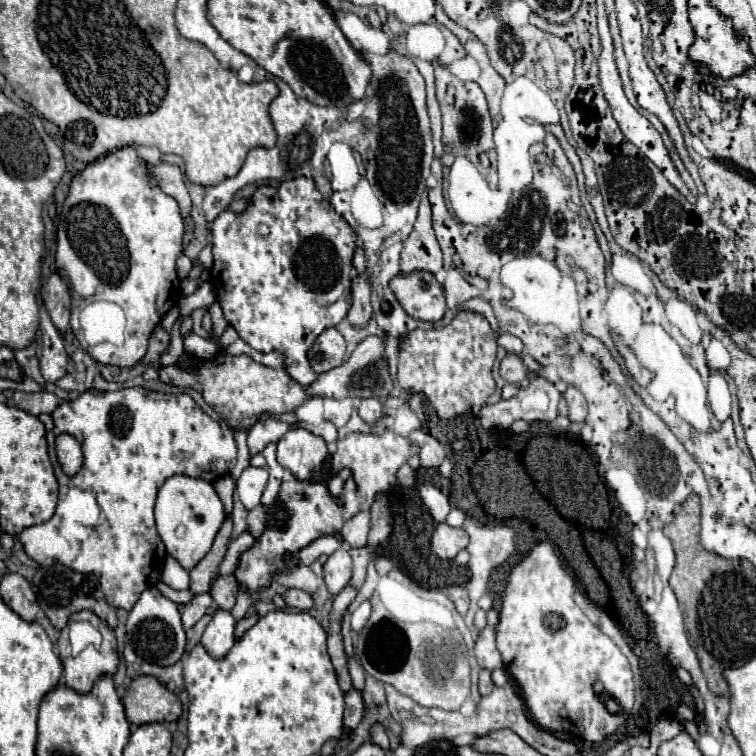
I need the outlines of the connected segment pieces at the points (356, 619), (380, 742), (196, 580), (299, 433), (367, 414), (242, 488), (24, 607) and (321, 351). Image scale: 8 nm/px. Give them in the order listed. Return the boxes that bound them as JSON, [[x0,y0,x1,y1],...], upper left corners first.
[[351,602,371,632],[371,726,389,750],[189,518,233,594],[277,428,329,480],[359,396,383,422],[237,468,267,510],[1,574,37,622],[309,328,345,374]]

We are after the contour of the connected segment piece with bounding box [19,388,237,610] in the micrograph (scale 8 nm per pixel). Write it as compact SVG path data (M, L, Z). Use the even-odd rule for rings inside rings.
M125 388L117 392L87 390L75 402L61 404L51 416L55 420L55 428L49 432L47 442L49 458L59 482L59 502L55 514L47 522L25 528L19 534L19 540L25 552L39 566L51 566L59 562L81 574L99 574L103 594L107 596L107 604L111 604L113 608L131 610L141 593L155 586L163 572L165 546L157 534L153 518L157 490L167 478L177 474L201 478L211 484L223 476L229 476L237 458L233 432L225 422L219 424L211 420L205 412L201 412L197 402L189 394L161 394L143 388ZM61 432L71 434L83 450L83 466L75 476L63 474L55 456L55 436ZM101 514L105 516L105 520L99 524Z

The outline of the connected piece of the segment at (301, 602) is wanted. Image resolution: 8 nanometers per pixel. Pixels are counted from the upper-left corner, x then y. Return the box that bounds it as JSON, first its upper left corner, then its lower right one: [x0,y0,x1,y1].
[283,588,313,610]

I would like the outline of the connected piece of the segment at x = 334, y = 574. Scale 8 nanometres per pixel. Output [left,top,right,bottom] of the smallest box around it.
[323,550,351,596]

